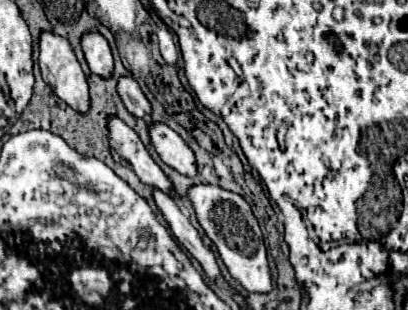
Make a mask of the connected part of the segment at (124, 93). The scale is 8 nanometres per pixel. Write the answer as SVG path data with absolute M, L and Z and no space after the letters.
M121 76L117 80L117 94L119 98L123 100L125 108L133 114L133 116L139 116L139 118L145 118L151 114L151 106L149 106L149 100L145 98L145 94L141 92L139 84L129 78L129 76Z

